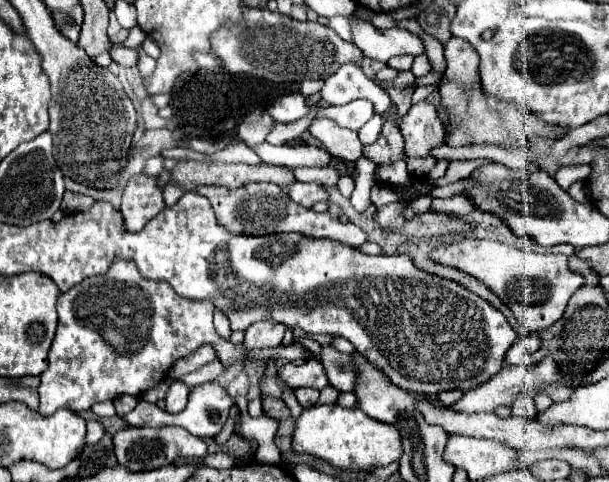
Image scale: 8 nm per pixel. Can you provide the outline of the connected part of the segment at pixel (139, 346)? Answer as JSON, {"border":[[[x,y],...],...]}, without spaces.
{"border":[[[122,260],[122,262],[114,262],[110,268],[112,270],[104,274],[106,280],[82,282],[70,288],[68,292],[60,294],[58,298],[58,330],[56,330],[52,348],[48,352],[50,366],[40,374],[40,386],[38,386],[38,394],[40,394],[38,412],[42,416],[52,416],[60,408],[66,408],[78,414],[82,410],[88,410],[96,402],[116,400],[122,394],[128,394],[128,396],[144,394],[168,376],[172,364],[178,358],[192,354],[202,344],[212,344],[218,352],[218,358],[226,366],[244,358],[264,358],[264,360],[280,358],[280,348],[246,352],[242,346],[222,340],[216,334],[212,324],[212,316],[214,316],[212,302],[186,300],[176,292],[172,292],[166,282],[152,282],[142,278],[134,262]]]}

